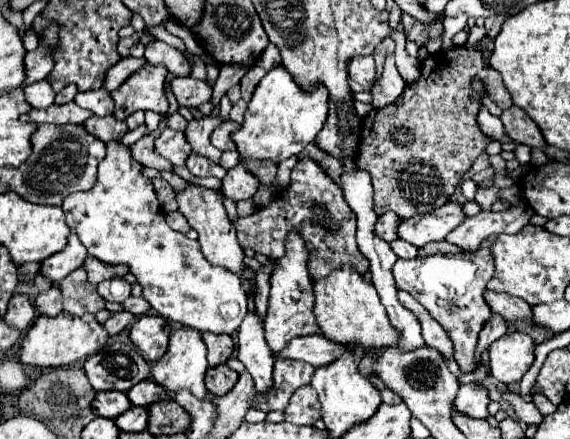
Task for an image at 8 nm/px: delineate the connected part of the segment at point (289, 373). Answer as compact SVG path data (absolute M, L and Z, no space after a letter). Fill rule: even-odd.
M275 360L273 366L273 388L265 396L255 392L251 400L251 408L271 412L283 410L289 404L291 394L299 388L309 384L313 376L313 366L299 362L299 360Z

